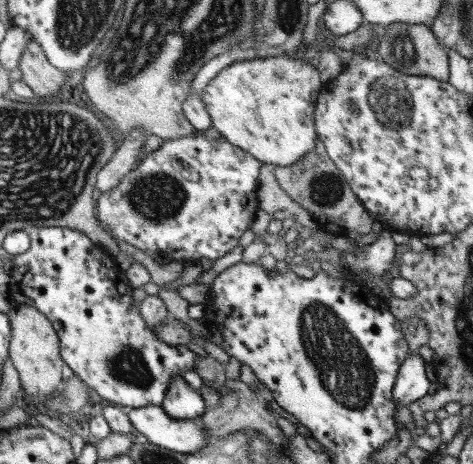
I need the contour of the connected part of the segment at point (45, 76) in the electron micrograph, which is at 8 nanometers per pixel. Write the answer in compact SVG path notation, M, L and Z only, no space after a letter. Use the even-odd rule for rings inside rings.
M37 41L29 42L23 58L19 62L22 80L38 96L59 96L68 73L51 63L43 45Z

